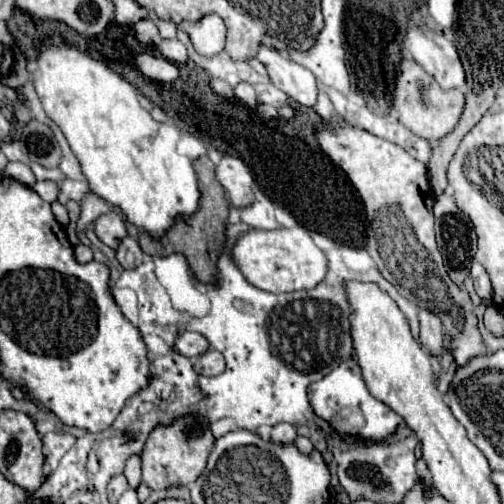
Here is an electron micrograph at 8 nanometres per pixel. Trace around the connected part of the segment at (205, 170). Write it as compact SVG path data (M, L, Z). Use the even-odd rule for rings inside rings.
M207 155L195 159L193 167L195 167L197 181L199 181L199 191L201 191L199 209L193 215L177 217L175 223L171 225L171 229L165 235L161 235L159 239L151 237L147 231L141 231L139 233L139 245L149 255L169 255L169 253L181 251L187 257L189 267L195 273L195 277L199 277L201 281L211 281L213 271L215 271L215 261L217 261L217 247L223 243L223 231L225 231L225 225L227 225L229 201L225 199L223 187L219 185L219 181L215 177L215 165ZM219 209L221 209L221 219L219 219Z

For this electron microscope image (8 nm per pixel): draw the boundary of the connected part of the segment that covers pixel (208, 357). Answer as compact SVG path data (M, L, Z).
M209 349L207 353L197 357L193 367L195 367L195 373L199 373L199 375L215 377L215 375L221 375L225 371L225 361L223 361L223 355L219 351Z

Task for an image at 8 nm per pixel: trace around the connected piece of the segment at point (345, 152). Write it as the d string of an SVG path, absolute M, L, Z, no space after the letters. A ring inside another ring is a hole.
M337 113L317 129L317 141L323 153L327 153L347 173L349 181L359 191L373 231L367 237L367 251L377 263L381 275L417 307L431 309L443 319L443 329L445 335L451 337L451 353L457 365L465 365L475 355L485 355L487 349L477 331L477 317L471 299L467 291L455 287L443 269L441 253L435 243L433 195L425 165L413 159L399 145L345 123Z

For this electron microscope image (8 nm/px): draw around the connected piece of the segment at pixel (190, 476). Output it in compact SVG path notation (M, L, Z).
M175 417L173 423L163 425L159 423L147 437L147 443L141 453L143 463L143 481L149 489L165 489L171 485L189 485L203 473L207 465L207 457L215 445L215 437L209 429L207 421L201 417Z

